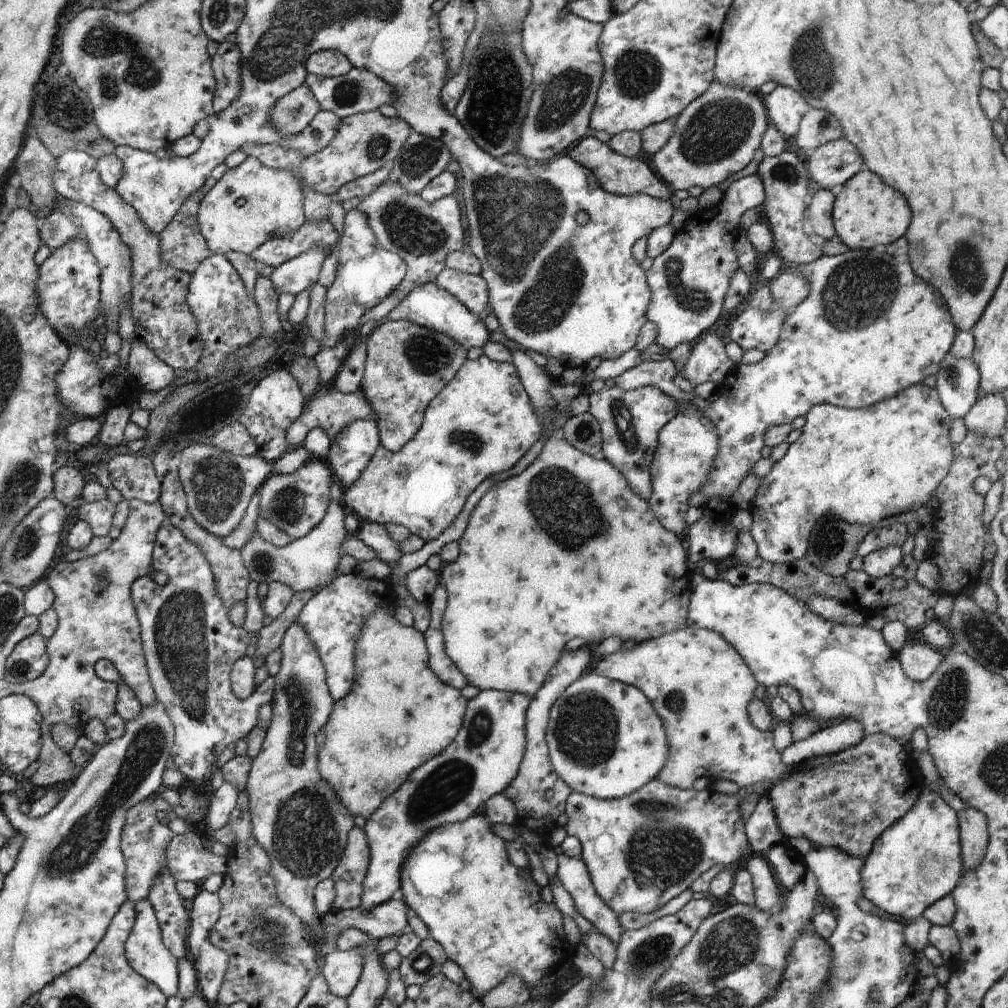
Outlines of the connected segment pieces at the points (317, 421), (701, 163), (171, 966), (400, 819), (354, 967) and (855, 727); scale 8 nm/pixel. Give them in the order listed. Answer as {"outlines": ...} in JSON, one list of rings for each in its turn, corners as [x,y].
{"outlines":[[[[328,386],[326,389],[318,388],[313,398],[305,403],[302,414],[287,430],[287,441],[289,442],[290,450],[294,449],[293,446],[303,446],[306,434],[313,428],[316,428],[316,426],[323,428],[332,442],[336,434],[338,434],[344,426],[358,419],[370,419],[375,422],[375,411],[373,407],[369,405],[368,399],[363,395],[361,390],[352,394],[344,394],[337,391],[333,386]]],[[[712,81],[710,88],[692,101],[677,117],[675,129],[668,142],[656,153],[652,160],[656,165],[656,174],[673,191],[688,190],[694,186],[709,187],[724,182],[732,174],[738,174],[754,160],[754,152],[761,148],[761,138],[768,128],[769,118],[760,93],[749,93],[738,87],[729,87]]],[[[147,898],[135,902],[134,906],[136,911],[135,923],[125,942],[125,955],[128,964],[148,982],[155,984],[167,998],[170,996],[178,997],[180,987],[177,958],[167,949],[167,946],[164,946],[155,910]]],[[[484,689],[468,701],[462,726],[453,740],[440,754],[416,767],[405,778],[398,790],[394,791],[376,809],[364,826],[370,849],[370,864],[363,880],[361,906],[370,910],[392,898],[400,888],[400,869],[408,851],[433,828],[446,823],[457,823],[481,811],[491,796],[500,794],[512,782],[525,753],[525,714],[531,695]]],[[[359,949],[326,953],[322,976],[334,996],[347,999],[356,988],[363,971],[363,954]]],[[[842,719],[831,722],[816,734],[803,741],[796,741],[781,752],[782,762],[794,769],[809,758],[834,754],[851,746],[856,746],[866,736],[862,722],[854,719]]]]}

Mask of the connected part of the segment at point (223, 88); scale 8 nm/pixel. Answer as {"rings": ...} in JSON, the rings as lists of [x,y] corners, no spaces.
{"rings":[[[228,41],[220,43],[216,54],[211,57],[211,67],[217,80],[213,113],[218,114],[238,100],[242,92],[241,52],[238,45]]]}

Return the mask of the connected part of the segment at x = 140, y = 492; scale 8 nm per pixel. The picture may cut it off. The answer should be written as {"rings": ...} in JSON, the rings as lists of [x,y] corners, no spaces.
{"rings":[[[132,452],[114,455],[106,461],[106,468],[115,489],[127,501],[140,499],[153,503],[159,500],[161,480],[155,475],[150,457]]]}

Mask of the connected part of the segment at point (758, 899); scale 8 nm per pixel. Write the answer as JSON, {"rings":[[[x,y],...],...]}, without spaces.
{"rings":[[[754,856],[744,868],[753,880],[755,905],[763,911],[774,910],[780,904],[780,890],[774,882],[774,870],[764,856]]]}

